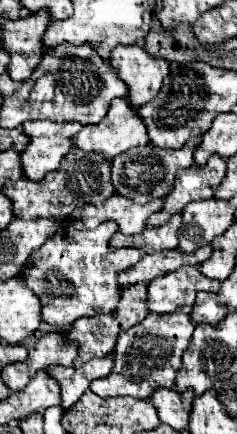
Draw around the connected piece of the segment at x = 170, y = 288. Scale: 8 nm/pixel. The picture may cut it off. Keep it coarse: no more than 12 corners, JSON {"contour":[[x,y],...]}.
{"contour":[[156,277],[146,285],[148,311],[172,313],[194,305],[198,291],[218,293],[220,281]]}

